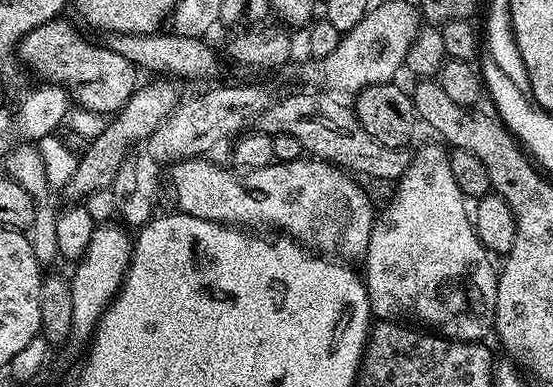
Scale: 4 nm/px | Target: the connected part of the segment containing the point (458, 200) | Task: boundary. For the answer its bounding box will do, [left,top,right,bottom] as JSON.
[362,144,498,342]

